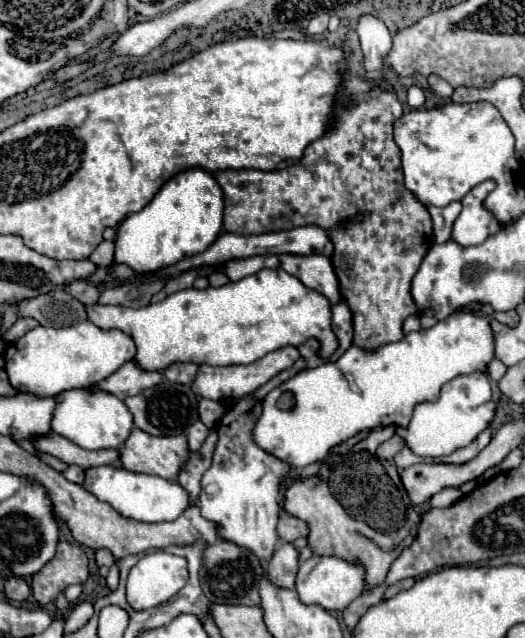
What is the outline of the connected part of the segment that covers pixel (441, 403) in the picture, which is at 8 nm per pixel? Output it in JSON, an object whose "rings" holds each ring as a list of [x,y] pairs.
{"rings":[[[473,372],[449,380],[441,388],[441,396],[437,402],[417,404],[409,426],[399,428],[397,434],[417,456],[439,458],[455,452],[457,448],[469,446],[493,420],[495,420],[495,400],[491,396],[489,376],[485,372]]]}

